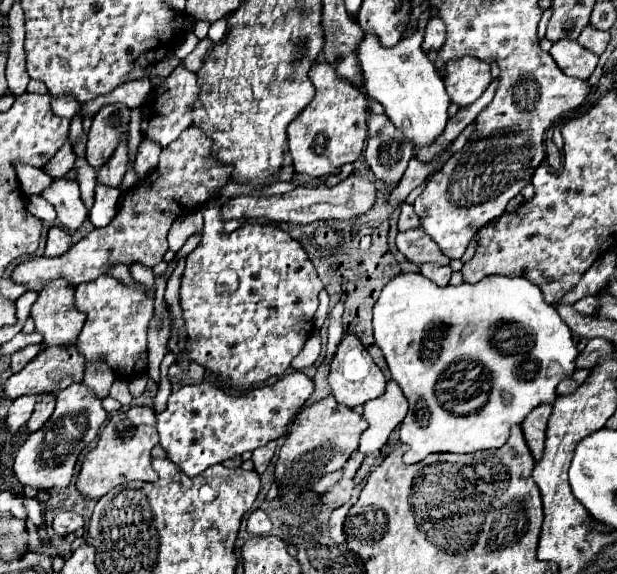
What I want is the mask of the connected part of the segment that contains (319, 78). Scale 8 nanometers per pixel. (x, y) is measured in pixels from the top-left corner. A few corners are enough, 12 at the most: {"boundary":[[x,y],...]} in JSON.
{"boundary":[[328,62],[290,122],[296,172],[334,174],[364,150],[368,98]]}

